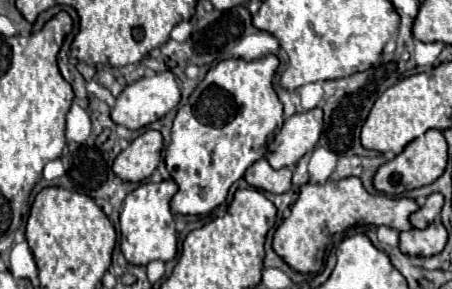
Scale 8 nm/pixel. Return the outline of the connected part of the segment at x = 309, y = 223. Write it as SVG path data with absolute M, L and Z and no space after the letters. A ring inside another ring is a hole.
M346 177L340 181L326 181L322 185L306 183L300 187L300 195L292 205L290 217L274 233L274 251L298 273L318 273L324 263L326 243L332 233L346 231L354 225L386 225L398 231L412 229L408 217L418 209L415 199L370 195L358 177Z

